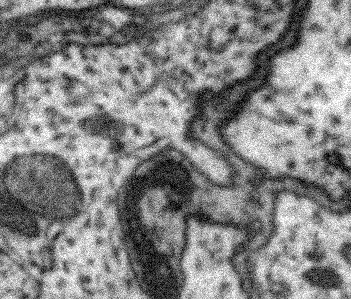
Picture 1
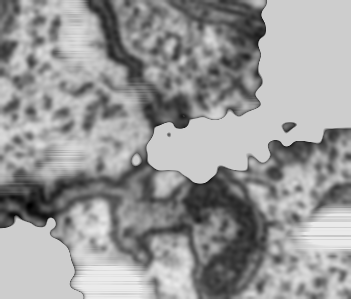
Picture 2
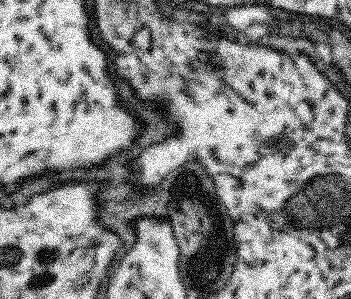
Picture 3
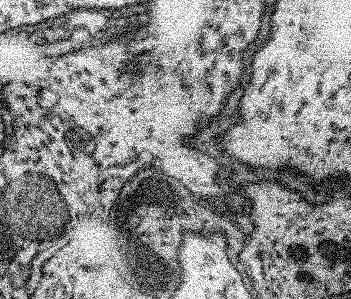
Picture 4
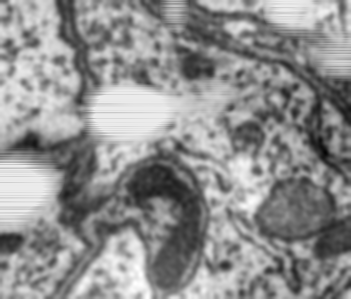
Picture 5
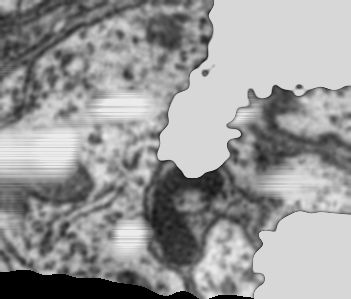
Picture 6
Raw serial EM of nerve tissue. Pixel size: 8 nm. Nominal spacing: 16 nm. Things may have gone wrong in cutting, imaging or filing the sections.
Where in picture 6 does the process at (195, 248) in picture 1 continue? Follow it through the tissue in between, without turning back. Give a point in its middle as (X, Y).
(228, 277)

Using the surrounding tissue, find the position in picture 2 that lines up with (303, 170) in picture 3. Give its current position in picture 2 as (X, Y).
(324, 183)

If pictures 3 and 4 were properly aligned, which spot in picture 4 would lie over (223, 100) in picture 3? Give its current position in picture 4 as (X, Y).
(139, 101)

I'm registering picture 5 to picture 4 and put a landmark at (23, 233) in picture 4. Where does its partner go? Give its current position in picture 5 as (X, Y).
(307, 232)

